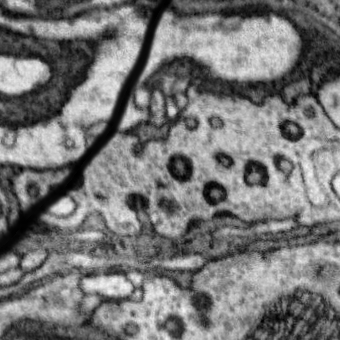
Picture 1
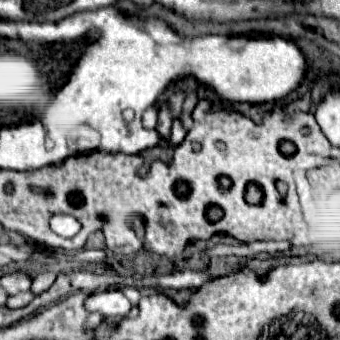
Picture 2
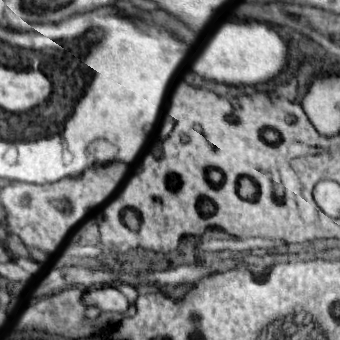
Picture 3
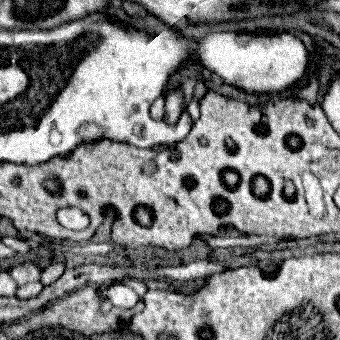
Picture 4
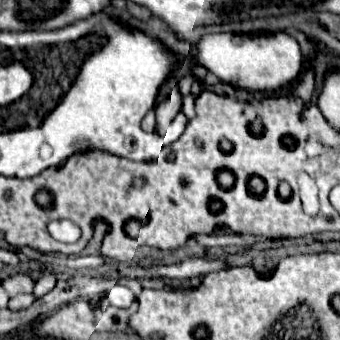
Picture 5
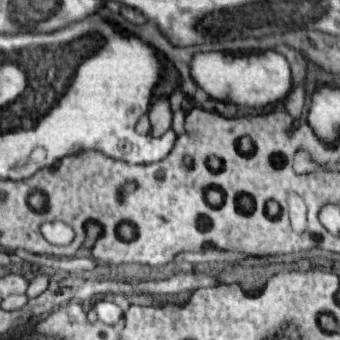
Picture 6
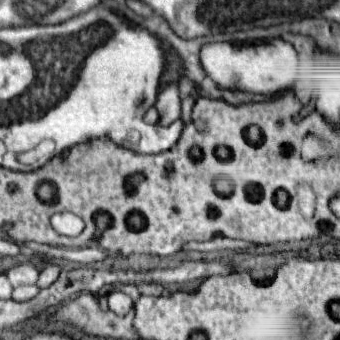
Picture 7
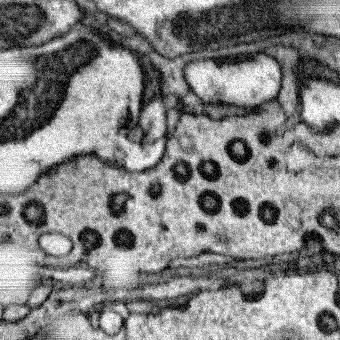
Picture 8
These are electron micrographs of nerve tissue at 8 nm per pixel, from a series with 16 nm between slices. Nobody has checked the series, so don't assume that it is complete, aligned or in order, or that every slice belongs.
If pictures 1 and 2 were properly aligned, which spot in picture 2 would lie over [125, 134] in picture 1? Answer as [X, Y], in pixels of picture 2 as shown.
[131, 156]

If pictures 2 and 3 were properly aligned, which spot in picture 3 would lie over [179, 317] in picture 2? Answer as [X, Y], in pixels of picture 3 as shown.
[176, 315]

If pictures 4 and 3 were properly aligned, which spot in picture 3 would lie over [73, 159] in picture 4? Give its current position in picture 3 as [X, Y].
[84, 178]

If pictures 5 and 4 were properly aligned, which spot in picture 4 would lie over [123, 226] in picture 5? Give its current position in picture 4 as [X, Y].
[132, 213]

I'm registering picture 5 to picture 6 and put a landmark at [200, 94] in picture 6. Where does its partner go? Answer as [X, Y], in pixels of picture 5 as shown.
[210, 76]

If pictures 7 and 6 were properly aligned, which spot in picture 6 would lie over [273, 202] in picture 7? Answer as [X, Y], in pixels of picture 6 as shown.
[264, 213]

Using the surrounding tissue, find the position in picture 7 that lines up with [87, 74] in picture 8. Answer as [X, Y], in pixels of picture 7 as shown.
[104, 55]

